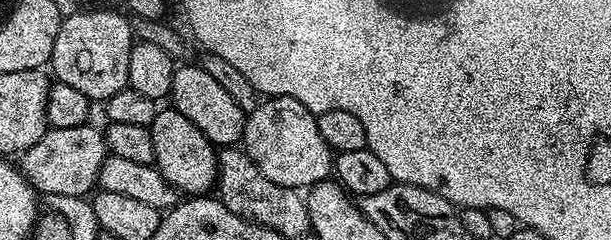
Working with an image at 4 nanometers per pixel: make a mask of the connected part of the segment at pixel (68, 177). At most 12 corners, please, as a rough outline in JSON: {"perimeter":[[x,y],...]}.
{"perimeter":[[47,127],[20,171],[36,192],[95,191],[106,137]]}

